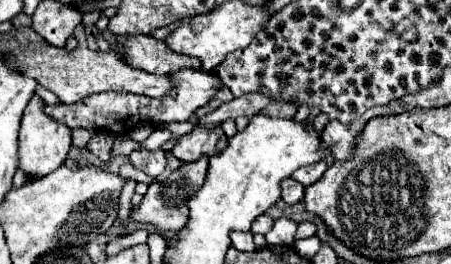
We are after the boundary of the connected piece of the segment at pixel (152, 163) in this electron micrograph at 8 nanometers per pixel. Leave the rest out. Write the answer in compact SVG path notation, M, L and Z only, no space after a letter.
M136 150L130 154L130 162L134 164L134 168L150 174L152 178L158 178L164 170L166 170L166 154L162 150L158 152L148 152L148 150Z

